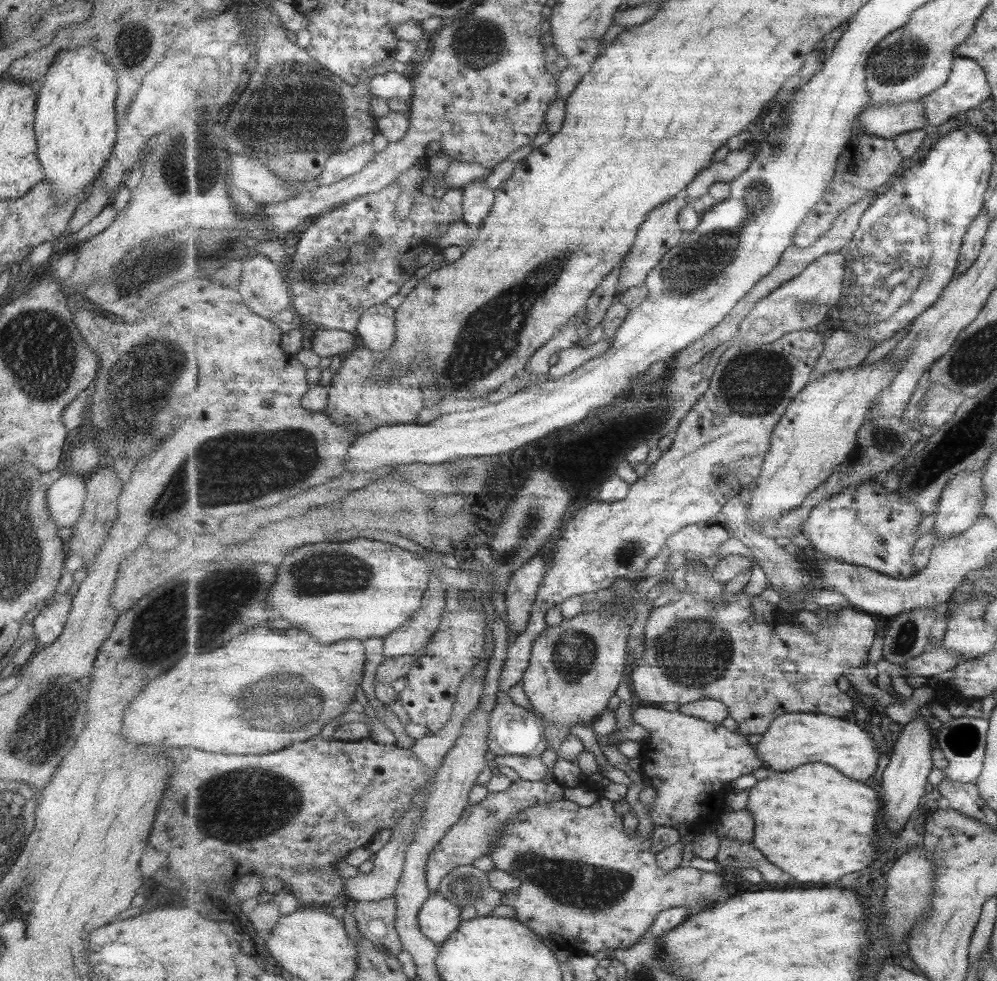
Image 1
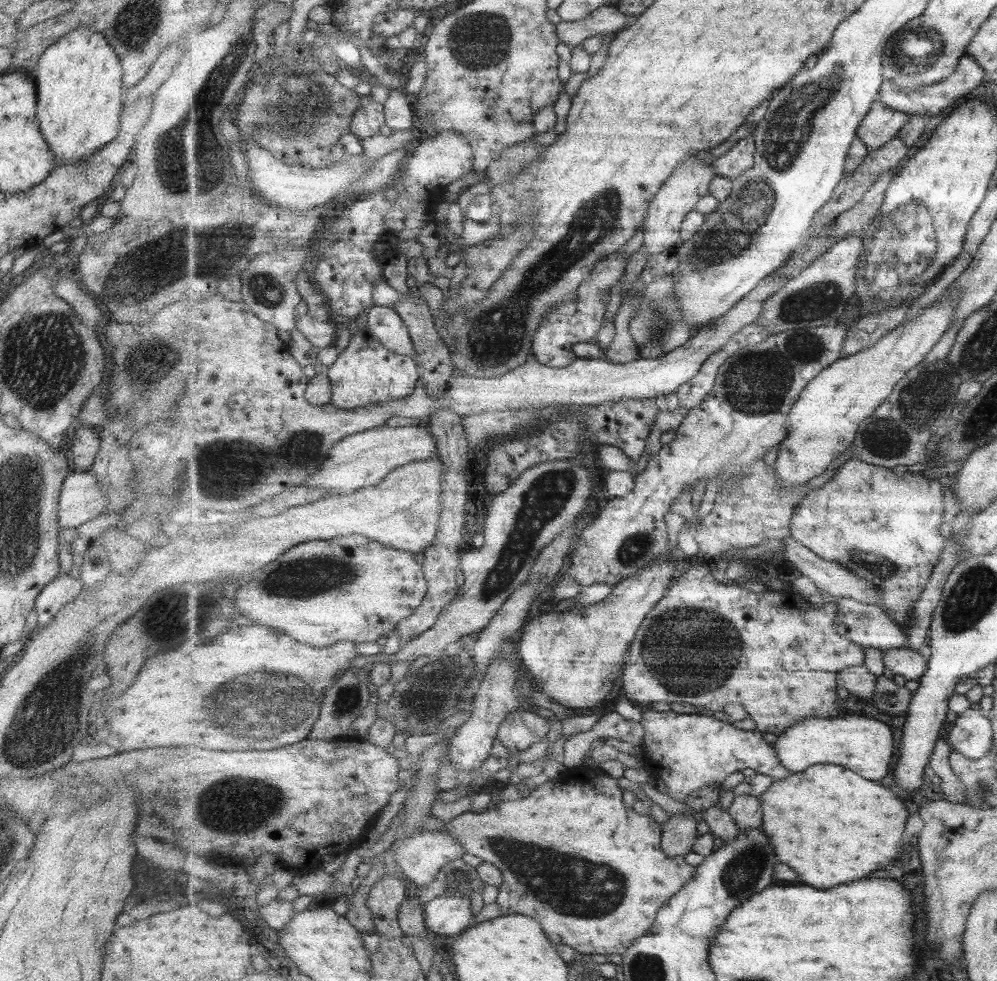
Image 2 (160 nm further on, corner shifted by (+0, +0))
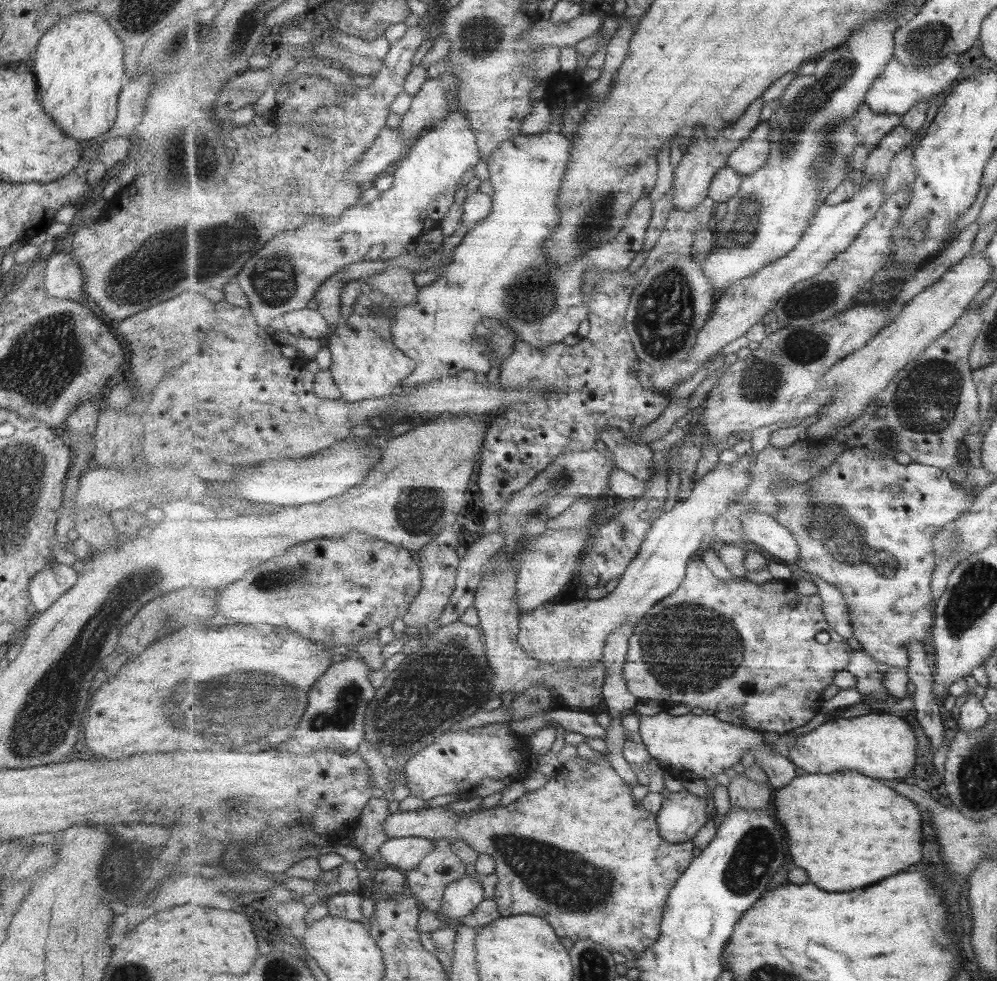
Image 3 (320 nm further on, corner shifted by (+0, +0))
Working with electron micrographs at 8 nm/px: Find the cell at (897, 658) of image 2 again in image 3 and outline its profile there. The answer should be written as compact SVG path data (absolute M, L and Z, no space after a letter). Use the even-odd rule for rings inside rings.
M859 447L843 452L837 462L831 464L831 468L825 468L825 472L821 476L817 476L817 478L809 480L805 484L783 484L781 482L777 488L774 488L774 494L778 497L779 502L779 512L777 512L776 520L793 533L799 545L800 559L797 565L807 574L819 575L823 580L841 590L850 606L849 612L854 628L854 636L862 645L861 650L869 656L875 657L890 669L909 668L910 651L908 643L912 640L930 641L936 623L937 601L934 599L934 593L931 592L933 574L938 566L938 556L934 551L934 534L947 524L953 524L963 514L971 512L978 497L978 490L965 489L959 483L953 482L944 469L919 464L919 462L912 462L908 465L899 464L895 458L887 458L887 456L869 452L867 448Z

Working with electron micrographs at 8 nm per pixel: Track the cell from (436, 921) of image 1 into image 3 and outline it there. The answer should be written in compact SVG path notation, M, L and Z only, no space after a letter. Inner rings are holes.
M465 875L451 881L444 894L443 908L438 913L448 925L458 926L485 900L485 890L479 876Z

